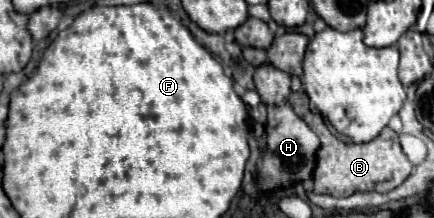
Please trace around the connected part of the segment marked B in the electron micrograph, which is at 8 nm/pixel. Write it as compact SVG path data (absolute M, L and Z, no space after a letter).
M292 92L290 104L294 112L310 124L318 134L322 146L318 150L318 164L314 170L314 192L332 194L332 196L350 196L356 192L390 192L400 186L412 172L412 164L398 144L398 134L390 128L384 128L374 140L366 144L344 144L340 142L324 124L318 112L312 112L308 106L308 96L304 92Z

